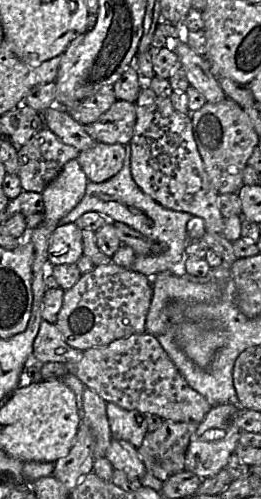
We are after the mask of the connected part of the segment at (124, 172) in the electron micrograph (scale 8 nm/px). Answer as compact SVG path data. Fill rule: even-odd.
M130 144L124 145L125 157L123 161L122 169L112 178L101 182L94 183L88 180L85 194L80 202L59 222L59 225L67 223L75 223L84 213L89 211L95 211L104 215L109 222L121 221L132 227L133 229L139 231L143 235L149 237L150 239L159 242L164 246L163 253L159 255L139 255L136 254L133 265L130 269L140 272L150 278L154 278L156 274L164 271L168 271L174 266L175 263L180 262L186 258L186 247L192 241L187 233L187 222L193 217L191 213L174 211L167 209L156 202L151 196L143 192L140 187L134 181L131 174L131 146Z

